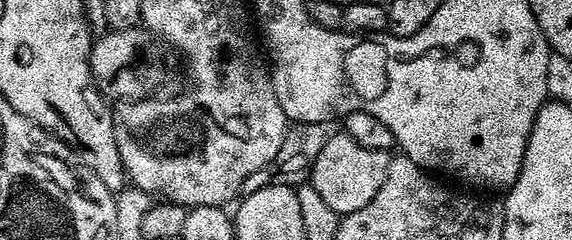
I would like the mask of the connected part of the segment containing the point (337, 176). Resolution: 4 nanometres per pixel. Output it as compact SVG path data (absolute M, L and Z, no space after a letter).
M333 133L326 140L326 144L322 144L322 152L318 152L318 160L314 160L310 184L322 195L322 200L326 200L330 208L334 208L334 212L342 216L350 212L358 212L358 208L370 204L378 188L382 188L386 180L389 157L389 151L362 148L362 144L350 140L348 134Z

